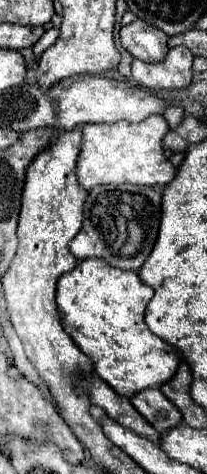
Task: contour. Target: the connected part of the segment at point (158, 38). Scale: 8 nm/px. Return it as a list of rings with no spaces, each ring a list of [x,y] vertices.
[[[133,21],[129,25],[121,27],[121,43],[123,47],[135,57],[145,63],[157,63],[161,61],[169,47],[167,47],[167,35],[147,21]]]

